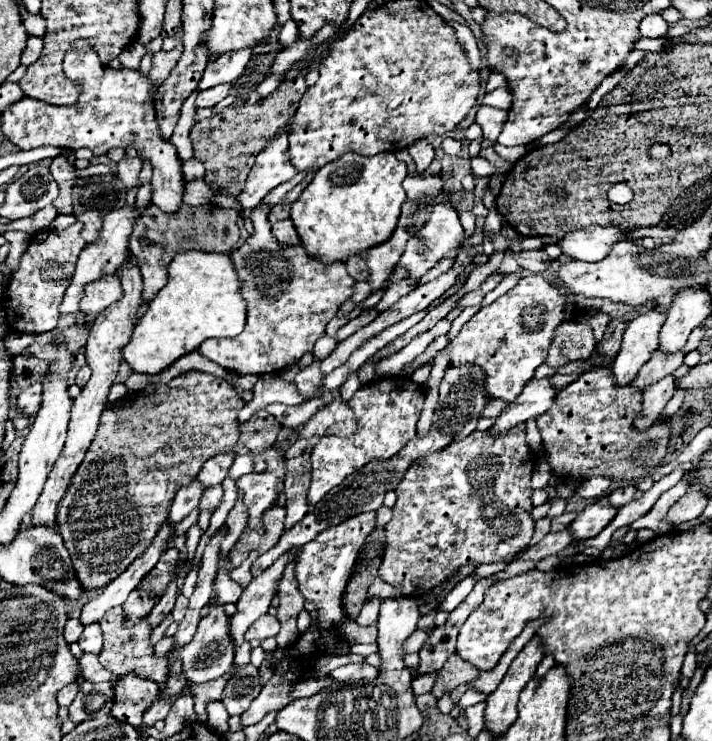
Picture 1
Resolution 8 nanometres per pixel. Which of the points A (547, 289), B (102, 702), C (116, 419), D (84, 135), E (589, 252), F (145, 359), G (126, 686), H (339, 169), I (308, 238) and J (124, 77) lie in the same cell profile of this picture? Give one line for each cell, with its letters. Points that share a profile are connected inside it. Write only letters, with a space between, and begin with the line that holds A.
A
B
C
D J
E
F
G
H I

